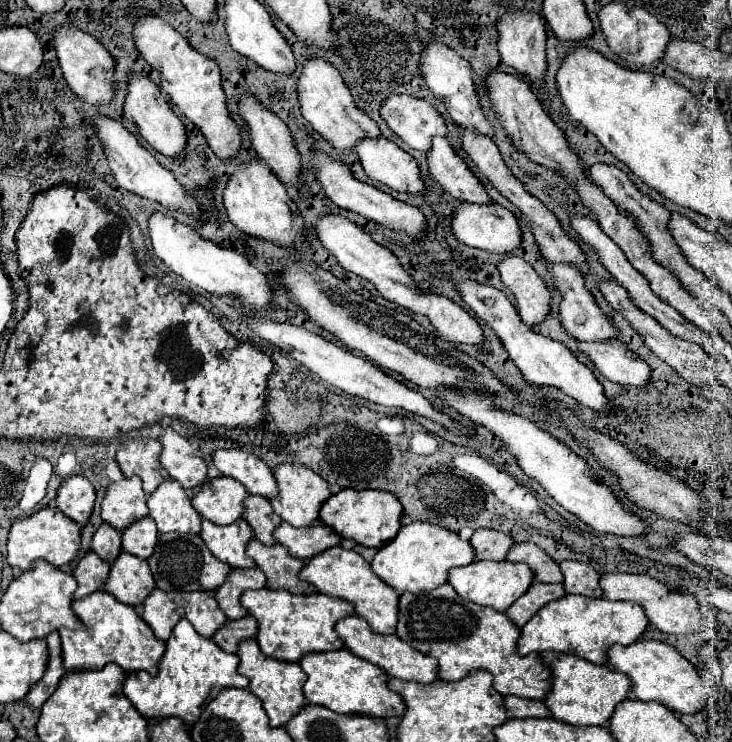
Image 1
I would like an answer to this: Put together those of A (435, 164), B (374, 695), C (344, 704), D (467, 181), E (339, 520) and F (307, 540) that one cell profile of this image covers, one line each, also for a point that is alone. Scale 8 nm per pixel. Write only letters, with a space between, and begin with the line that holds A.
A D
B C
E
F

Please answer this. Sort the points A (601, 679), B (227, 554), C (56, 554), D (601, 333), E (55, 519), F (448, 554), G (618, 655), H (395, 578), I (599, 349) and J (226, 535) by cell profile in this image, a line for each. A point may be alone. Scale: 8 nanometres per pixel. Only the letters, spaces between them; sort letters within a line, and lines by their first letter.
A
B J
C E
D
F H
G
I

